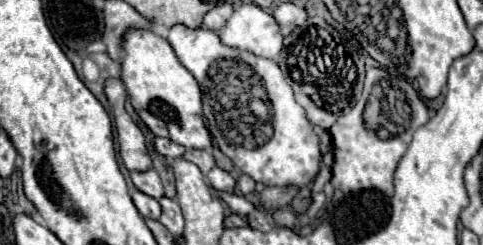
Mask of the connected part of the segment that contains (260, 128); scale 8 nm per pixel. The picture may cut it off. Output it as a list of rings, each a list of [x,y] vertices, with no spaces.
[[[177,24],[167,40],[179,62],[199,82],[207,130],[235,168],[265,186],[303,188],[313,182],[321,166],[319,138],[273,60],[223,46],[217,32],[205,26],[191,30]]]

